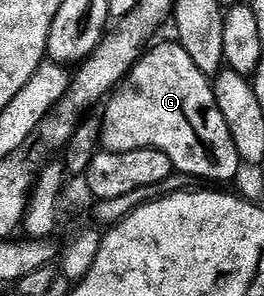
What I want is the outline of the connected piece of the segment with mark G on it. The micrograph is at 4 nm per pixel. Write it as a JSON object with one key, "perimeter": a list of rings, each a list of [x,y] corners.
{"perimeter":[[[176,40],[160,42],[147,49],[121,85],[109,95],[105,103],[106,115],[102,114],[100,118],[101,145],[112,154],[133,150],[159,150],[164,152],[164,156],[168,156],[168,160],[172,160],[179,175],[203,178],[206,181],[203,183],[206,184],[232,181],[237,176],[238,169],[243,169],[244,163],[236,152],[232,132],[228,132],[228,124],[216,104],[211,79],[200,72],[196,64],[192,64],[192,56],[188,56],[188,52],[184,52],[184,48]]]}

